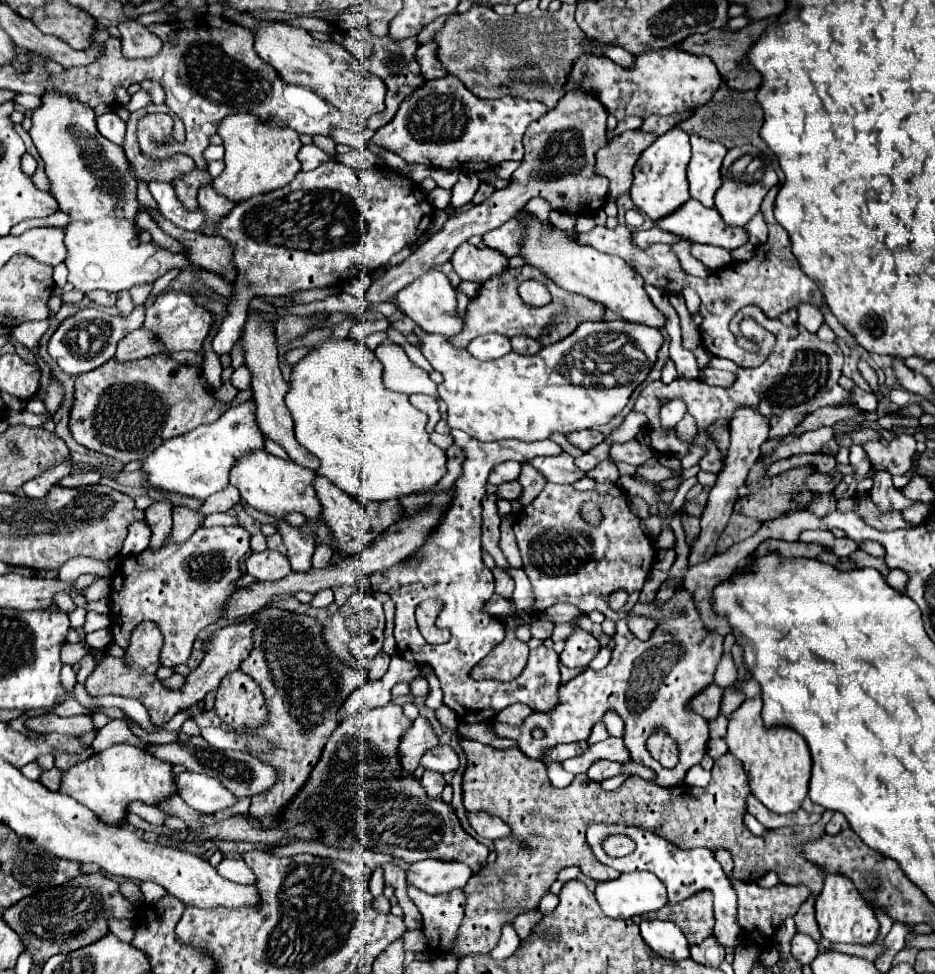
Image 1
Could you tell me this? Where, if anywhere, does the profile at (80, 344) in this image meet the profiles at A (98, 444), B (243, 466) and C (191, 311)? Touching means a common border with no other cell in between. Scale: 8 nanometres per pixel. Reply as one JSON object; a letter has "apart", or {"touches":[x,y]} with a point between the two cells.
{"A":{"touches":[95,368]},"B":"apart","C":{"touches":[143,317]}}

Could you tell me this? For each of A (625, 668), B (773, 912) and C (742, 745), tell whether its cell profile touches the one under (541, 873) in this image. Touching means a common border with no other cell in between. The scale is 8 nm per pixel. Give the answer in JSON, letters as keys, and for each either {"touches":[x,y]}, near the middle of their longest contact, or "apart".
{"A":{"touches":[526,755]},"B":{"touches":[733,866]},"C":{"touches":[743,768]}}

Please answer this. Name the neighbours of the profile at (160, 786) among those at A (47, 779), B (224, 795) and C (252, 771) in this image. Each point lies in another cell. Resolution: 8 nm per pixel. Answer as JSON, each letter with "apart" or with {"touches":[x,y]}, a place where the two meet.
{"A":{"touches":[60,780]},"B":{"touches":[176,784]},"C":{"touches":[159,758]}}

